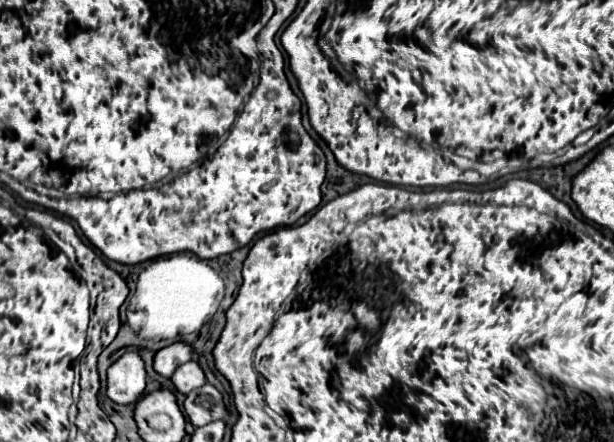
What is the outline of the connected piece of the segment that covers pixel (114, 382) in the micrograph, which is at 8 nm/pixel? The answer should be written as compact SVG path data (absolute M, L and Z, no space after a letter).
M127 352L107 370L107 396L115 404L135 404L147 386L145 362L139 352Z

